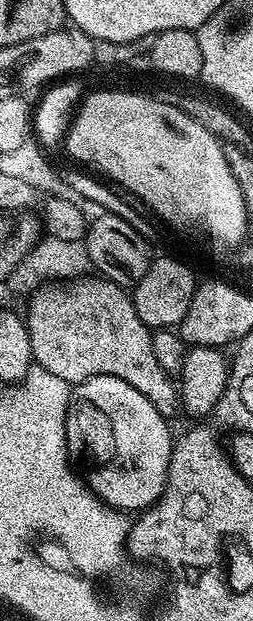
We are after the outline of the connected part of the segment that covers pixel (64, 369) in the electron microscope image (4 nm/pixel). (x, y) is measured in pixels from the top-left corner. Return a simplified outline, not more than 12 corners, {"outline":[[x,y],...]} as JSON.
{"outline":[[101,276],[46,284],[33,361],[71,384],[116,376],[163,418],[175,379],[133,297]]}

